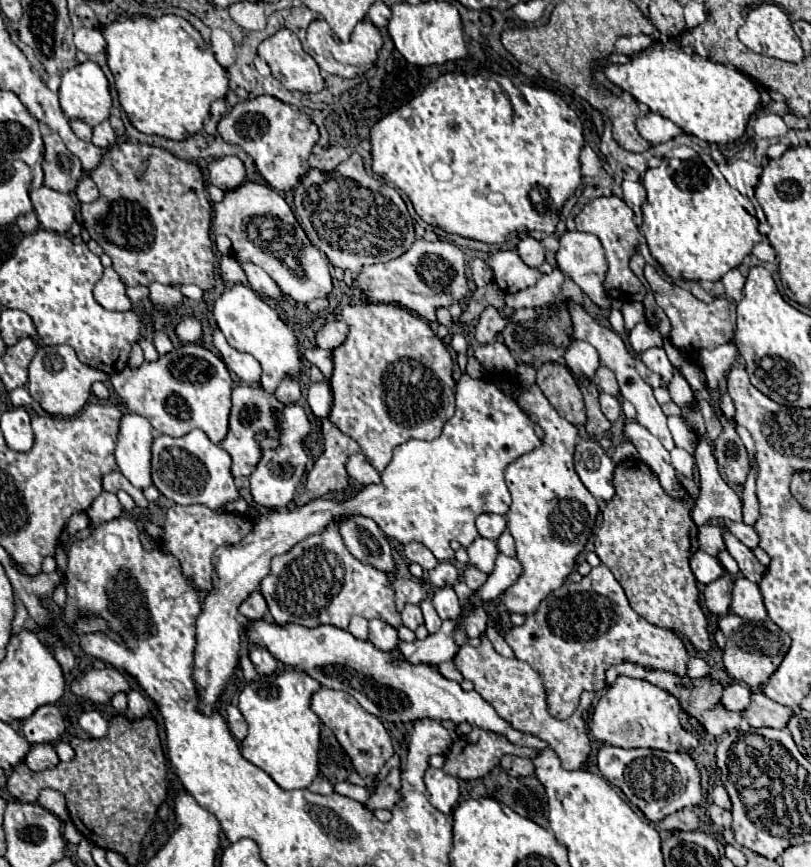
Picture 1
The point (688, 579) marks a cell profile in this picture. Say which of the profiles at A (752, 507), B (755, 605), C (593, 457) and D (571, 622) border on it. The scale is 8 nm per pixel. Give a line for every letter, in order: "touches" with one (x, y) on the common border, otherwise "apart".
A: apart
B: apart
C: touches (612, 484)
D: touches (634, 609)

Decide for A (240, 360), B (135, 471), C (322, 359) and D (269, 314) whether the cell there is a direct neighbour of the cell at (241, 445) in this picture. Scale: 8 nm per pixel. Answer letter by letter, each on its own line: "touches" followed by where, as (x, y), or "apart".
A: touches (251, 385)
B: apart
C: apart
D: touches (265, 389)

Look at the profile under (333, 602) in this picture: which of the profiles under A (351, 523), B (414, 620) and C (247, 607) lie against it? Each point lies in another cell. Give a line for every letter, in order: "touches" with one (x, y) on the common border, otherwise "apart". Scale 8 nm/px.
A: touches (354, 555)
B: touches (401, 617)
C: touches (264, 600)

